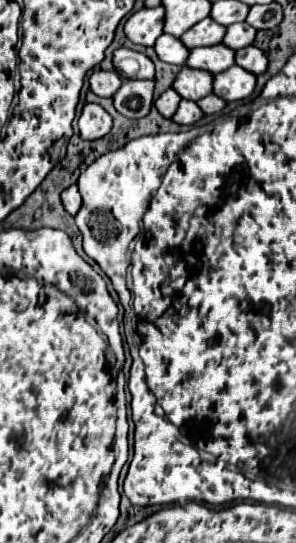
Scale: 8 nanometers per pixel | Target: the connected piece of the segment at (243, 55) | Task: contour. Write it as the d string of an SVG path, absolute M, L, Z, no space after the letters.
M249 45L249 47L243 47L237 51L237 65L251 71L253 75L261 75L267 71L269 59L267 59L265 51L261 51L255 45Z

